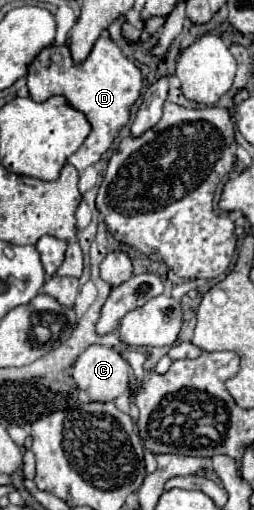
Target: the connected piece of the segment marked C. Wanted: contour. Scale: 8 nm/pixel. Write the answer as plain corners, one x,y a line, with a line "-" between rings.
89,346
71,368
71,376
93,402
113,402
129,390
127,360
105,346

